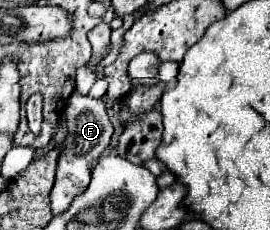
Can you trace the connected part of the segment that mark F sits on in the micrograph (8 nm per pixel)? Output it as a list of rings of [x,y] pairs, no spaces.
[[[73,93],[67,103],[65,103],[65,115],[67,115],[67,143],[59,153],[57,161],[57,175],[55,175],[55,185],[51,189],[51,209],[53,213],[65,211],[69,203],[73,201],[73,195],[81,193],[91,179],[91,167],[93,163],[103,155],[103,151],[111,143],[113,135],[113,125],[107,115],[107,107],[103,99],[93,99],[89,95],[77,95]]]

